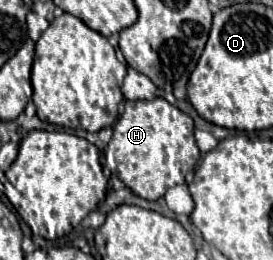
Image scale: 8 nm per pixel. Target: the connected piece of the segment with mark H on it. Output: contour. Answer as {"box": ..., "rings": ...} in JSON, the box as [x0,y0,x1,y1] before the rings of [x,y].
{"box":[104,98,200,200],"rings":[[[164,98],[126,100],[124,114],[114,124],[114,134],[104,156],[110,172],[134,194],[146,200],[158,200],[168,188],[184,184],[200,158],[200,150],[194,142],[194,122]]]}

